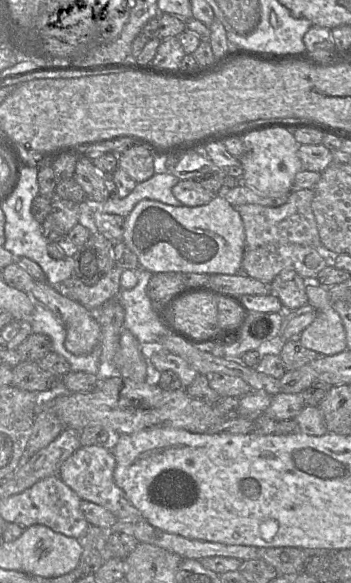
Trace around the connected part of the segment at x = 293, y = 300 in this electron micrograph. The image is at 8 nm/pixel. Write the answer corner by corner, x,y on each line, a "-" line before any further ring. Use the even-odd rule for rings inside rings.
283,270
280,272
270,284
270,292
279,298
283,305
284,311
296,310
308,303
308,297
305,287
308,285
308,280
302,278
293,270

